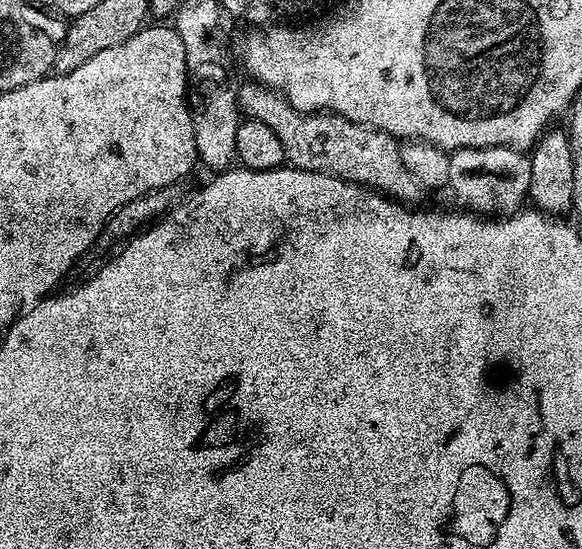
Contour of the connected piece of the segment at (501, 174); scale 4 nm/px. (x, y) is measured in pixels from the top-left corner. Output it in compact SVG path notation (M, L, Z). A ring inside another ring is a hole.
M506 146L457 148L448 157L450 174L447 187L461 200L463 207L484 218L511 216L521 211L530 186L531 159L521 149Z

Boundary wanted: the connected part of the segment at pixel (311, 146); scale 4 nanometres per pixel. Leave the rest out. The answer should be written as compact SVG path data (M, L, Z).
M259 82L247 83L238 88L241 113L247 119L266 122L266 126L278 134L285 161L291 167L337 176L351 184L359 184L362 188L371 188L390 200L412 202L408 200L415 198L416 191L421 191L420 181L411 177L406 166L402 166L397 137L347 120L344 116L337 116L335 112L300 112L290 107L279 92L273 92Z

